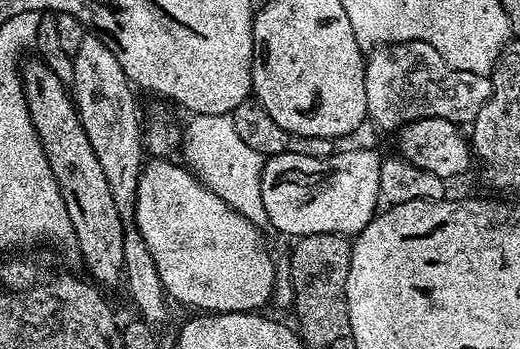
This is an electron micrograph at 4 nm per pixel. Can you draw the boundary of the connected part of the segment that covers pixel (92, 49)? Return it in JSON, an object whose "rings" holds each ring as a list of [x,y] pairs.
{"rings":[[[87,33],[79,50],[72,58],[74,77],[71,89],[80,121],[87,132],[87,139],[106,174],[107,185],[111,188],[115,209],[118,210],[121,224],[124,225],[123,255],[125,265],[125,286],[137,307],[142,322],[154,329],[166,321],[169,313],[168,298],[159,281],[158,270],[155,269],[154,258],[147,249],[146,242],[136,227],[134,205],[137,200],[138,181],[145,161],[143,127],[139,125],[139,115],[135,103],[134,88],[122,66],[116,61],[106,43],[97,35]]]}

